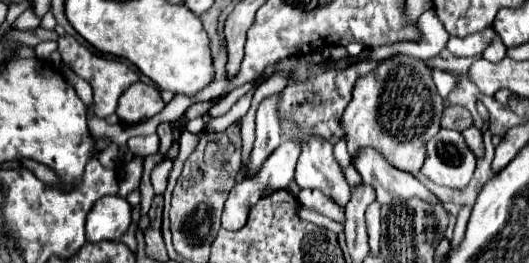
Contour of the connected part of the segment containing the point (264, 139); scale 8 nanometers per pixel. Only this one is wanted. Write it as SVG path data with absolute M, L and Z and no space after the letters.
M279 93L263 99L257 109L257 139L251 153L249 171L241 169L243 177L253 175L259 169L259 165L263 165L263 161L279 147L281 129L279 129L277 113L279 113Z

